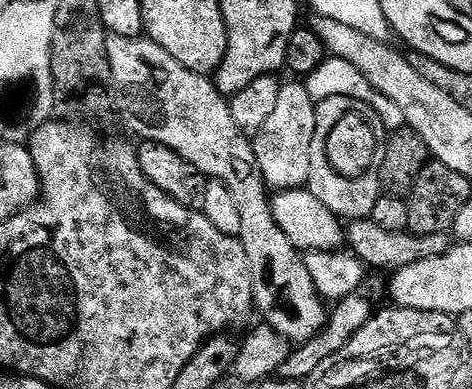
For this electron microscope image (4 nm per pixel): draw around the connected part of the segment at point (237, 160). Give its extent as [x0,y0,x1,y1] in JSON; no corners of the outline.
[107,37,329,347]

